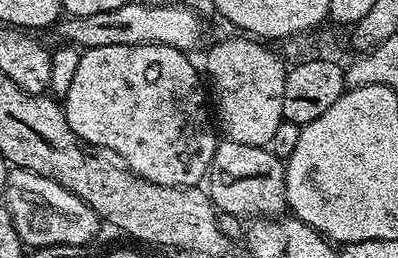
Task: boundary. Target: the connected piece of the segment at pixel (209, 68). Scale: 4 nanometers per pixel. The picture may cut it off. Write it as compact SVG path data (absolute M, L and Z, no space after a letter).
M246 36L236 37L240 38L230 38L214 45L206 56L206 68L204 67L204 74L206 77L206 86L208 89L210 104L214 113L217 127L221 130L222 134L223 132L225 133L223 135L227 141L232 141L238 144L250 144L251 146L265 147L268 144L270 137L274 136L274 131L276 128L278 128L278 124L283 121L284 114L282 112L282 95L283 89L285 88L285 76L288 68L287 65L284 66L281 58L274 51L264 47L267 45Z

